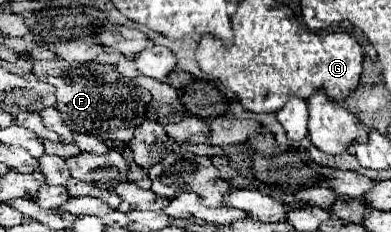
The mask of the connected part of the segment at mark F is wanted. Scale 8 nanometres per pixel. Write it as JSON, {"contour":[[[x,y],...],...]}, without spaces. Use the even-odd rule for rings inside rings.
{"contour":[[[63,59],[53,61],[33,61],[31,73],[55,87],[57,105],[55,109],[61,113],[65,125],[73,133],[95,135],[103,141],[123,141],[127,143],[139,125],[145,119],[147,105],[151,103],[151,95],[143,87],[139,87],[133,79],[119,75],[111,65],[101,63],[67,63]]]}

